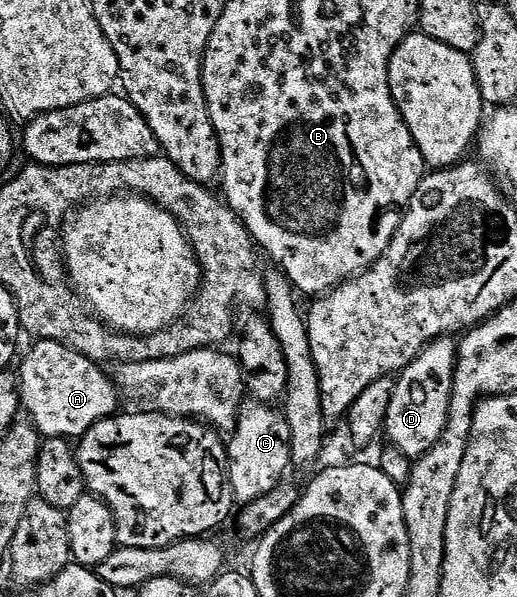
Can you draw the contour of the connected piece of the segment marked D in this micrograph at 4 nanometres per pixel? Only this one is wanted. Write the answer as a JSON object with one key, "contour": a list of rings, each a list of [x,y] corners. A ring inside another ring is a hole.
{"contour":[[[449,337],[431,342],[421,350],[405,370],[397,375],[392,392],[392,404],[388,404],[388,416],[384,427],[389,445],[395,446],[411,458],[417,460],[428,453],[440,440],[448,422],[449,401],[452,400],[454,365],[458,352]]]}

